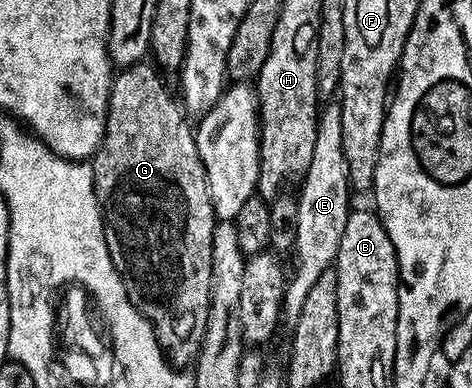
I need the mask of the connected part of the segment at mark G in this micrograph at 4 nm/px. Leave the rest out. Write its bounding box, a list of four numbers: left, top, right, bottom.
[90,60,216,368]

